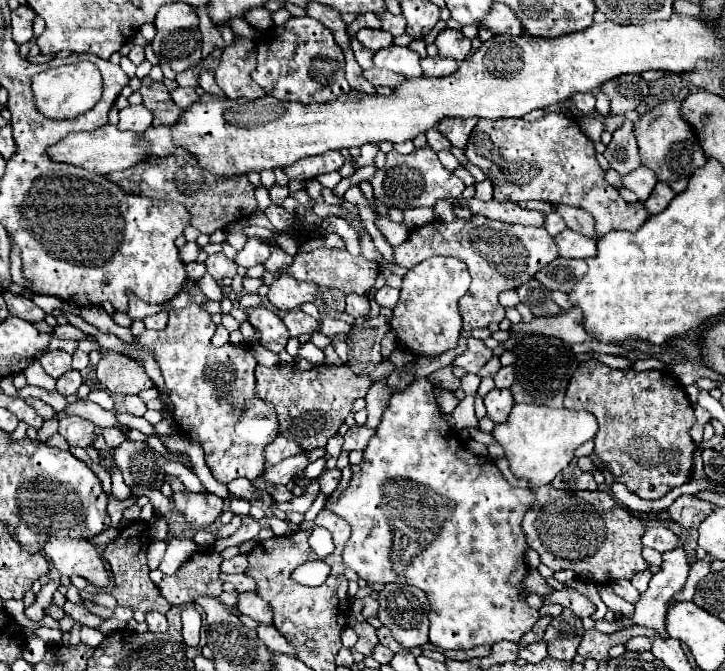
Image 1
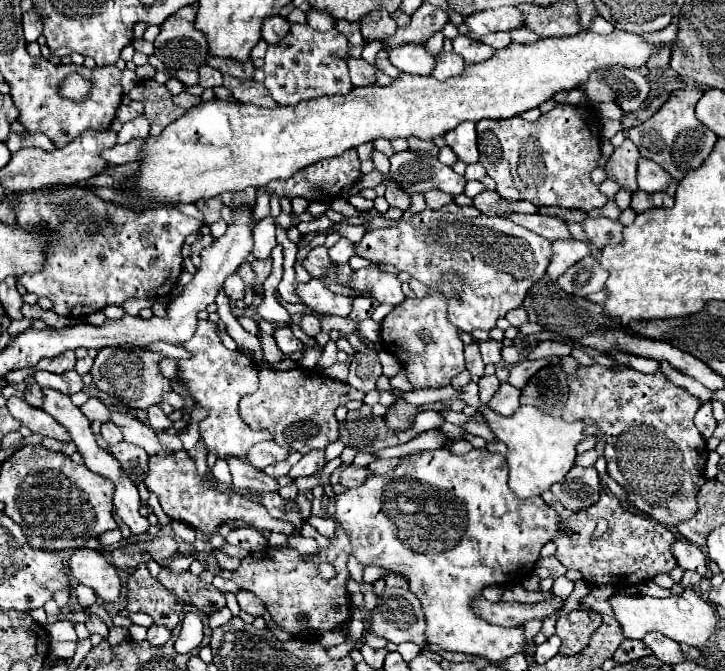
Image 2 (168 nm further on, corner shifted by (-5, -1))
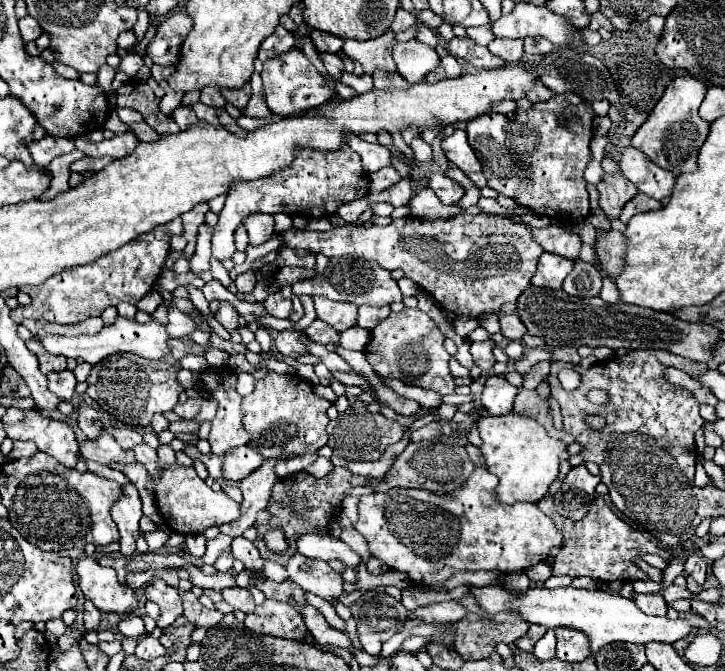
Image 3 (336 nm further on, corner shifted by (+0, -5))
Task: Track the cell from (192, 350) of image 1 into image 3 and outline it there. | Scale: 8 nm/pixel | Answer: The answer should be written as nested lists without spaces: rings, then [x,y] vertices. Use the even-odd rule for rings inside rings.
[[[207,370],[201,374],[203,390],[215,396],[219,402],[217,414],[211,420],[211,454],[221,456],[229,448],[247,444],[247,432],[243,430],[243,410],[241,410],[241,396],[235,390],[237,376],[231,370]]]

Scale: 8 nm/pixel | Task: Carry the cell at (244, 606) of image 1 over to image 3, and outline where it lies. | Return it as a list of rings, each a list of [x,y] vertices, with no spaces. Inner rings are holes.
[[[233,586],[233,588],[225,588],[221,590],[223,594],[223,600],[229,602],[233,608],[245,612],[245,614],[251,614],[251,610],[255,610],[255,602],[253,602],[253,596],[247,588],[239,588],[239,586]]]

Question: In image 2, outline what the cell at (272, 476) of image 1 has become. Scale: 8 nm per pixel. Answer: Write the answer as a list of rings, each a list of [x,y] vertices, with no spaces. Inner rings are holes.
[[[312,450],[308,454],[304,454],[300,458],[300,462],[296,462],[290,470],[290,478],[296,480],[298,476],[310,476],[310,474],[316,474],[316,470],[320,466],[326,464],[326,458],[324,458],[324,450]]]

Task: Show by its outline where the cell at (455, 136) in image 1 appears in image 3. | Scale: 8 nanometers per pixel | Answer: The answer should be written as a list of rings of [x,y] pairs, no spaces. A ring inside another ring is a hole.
[[[455,130],[453,134],[445,136],[441,146],[443,146],[443,152],[445,152],[447,160],[451,164],[455,164],[459,170],[463,170],[465,174],[481,172],[481,164],[479,164],[477,156],[473,154],[473,150],[471,150],[471,146],[467,142],[465,130]]]

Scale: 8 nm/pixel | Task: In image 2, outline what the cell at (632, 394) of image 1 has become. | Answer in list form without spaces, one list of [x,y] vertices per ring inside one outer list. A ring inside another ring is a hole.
[[[600,364],[580,366],[576,374],[568,376],[568,388],[568,402],[562,418],[568,422],[592,418],[598,428],[602,428],[606,436],[604,458],[608,462],[608,474],[628,492],[632,506],[668,526],[688,520],[696,512],[696,484],[704,476],[708,458],[706,442],[694,426],[694,414],[700,408],[700,400],[688,390],[674,386],[662,372],[642,374],[628,366],[620,370],[608,370]]]

